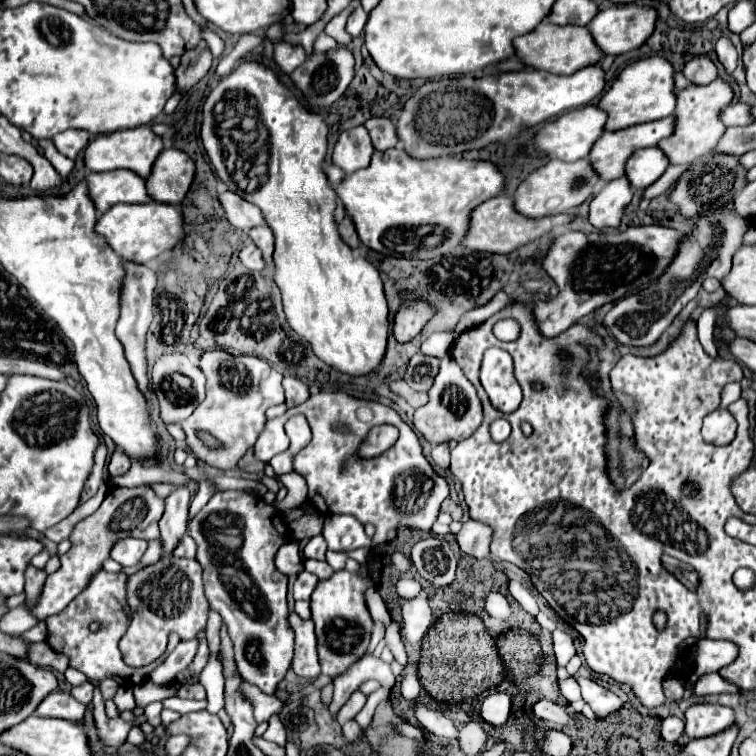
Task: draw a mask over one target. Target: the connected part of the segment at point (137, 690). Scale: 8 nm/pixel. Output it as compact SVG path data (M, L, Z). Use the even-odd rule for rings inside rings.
M144 682L144 684L138 684L134 686L134 698L136 698L136 706L144 708L148 706L150 702L156 702L156 700L166 700L166 698L172 698L176 696L180 688L180 682L172 682L168 686L160 686L160 684L154 684L154 682Z

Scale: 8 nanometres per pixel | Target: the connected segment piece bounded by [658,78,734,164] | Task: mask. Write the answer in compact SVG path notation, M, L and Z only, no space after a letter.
M716 78L712 84L706 86L688 86L676 92L674 132L658 142L658 148L668 156L670 164L692 164L718 144L720 136L726 130L726 126L718 120L718 112L722 112L722 108L732 102L732 96L734 94L730 84L720 78Z

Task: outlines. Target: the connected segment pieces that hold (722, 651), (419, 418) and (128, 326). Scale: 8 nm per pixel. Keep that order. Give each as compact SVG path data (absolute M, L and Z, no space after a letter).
M700 640L696 650L688 657L694 668L687 680L680 679L683 685L690 685L698 676L708 672L718 672L720 668L728 666L738 654L738 646L726 640Z
M444 356L440 364L440 372L434 380L434 386L430 388L428 404L420 406L414 412L414 428L430 444L440 444L440 442L452 442L452 440L460 442L472 436L480 424L482 424L482 402L476 394L476 388L464 376L462 368L450 356Z
M126 264L126 280L124 280L124 290L122 290L122 306L120 306L120 320L116 326L116 336L124 346L126 360L130 362L132 374L138 382L140 392L144 394L148 406L152 408L152 392L150 392L148 379L148 364L146 364L146 332L152 324L152 300L154 300L154 288L156 288L156 274L148 266L140 264Z

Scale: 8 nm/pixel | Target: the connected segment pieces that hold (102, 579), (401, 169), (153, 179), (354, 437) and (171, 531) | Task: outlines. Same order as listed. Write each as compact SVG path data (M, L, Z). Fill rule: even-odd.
M100 570L94 576L94 580L90 582L90 586L86 588L86 592L82 592L72 604L68 604L68 608L64 612L60 612L58 616L50 616L46 620L46 628L48 628L46 644L54 652L60 652L60 654L68 656L68 664L72 668L84 672L90 680L114 678L118 684L124 684L124 686L134 686L134 684L142 682L162 660L165 660L181 640L176 633L172 632L169 635L165 653L161 658L152 662L150 666L144 666L140 670L124 666L124 660L122 660L120 650L118 650L118 642L120 642L120 638L124 636L124 632L130 624L130 616L128 616L128 608L126 608L128 606L126 604L126 593L127 575L122 572L109 573L106 570ZM94 620L102 620L108 626L100 632L92 632L90 622L94 622Z
M400 148L374 152L366 168L346 174L340 186L334 188L346 216L354 222L360 242L384 256L396 258L426 256L422 234L406 232L420 226L440 226L444 230L436 246L436 256L458 248L458 240L462 240L462 232L466 230L466 212L470 212L474 204L498 196L502 190L504 176L492 162L458 158L416 160Z
M170 144L158 154L150 176L146 178L146 190L152 200L162 204L180 204L194 178L194 162L182 150Z
M320 392L320 394L314 394L314 396L310 396L304 404L300 404L298 408L288 408L286 410L286 414L284 416L280 416L280 418L276 418L276 420L270 420L270 422L266 422L266 428L262 430L262 434L258 436L258 442L254 444L254 456L258 458L258 460L262 460L262 462L268 462L272 456L276 456L276 454L280 454L280 452L284 452L284 450L288 450L288 446L290 446L290 440L288 440L288 436L286 436L286 432L284 432L284 424L286 424L286 420L290 418L290 416L294 416L294 414L304 414L306 416L306 420L308 420L308 424L310 424L310 428L312 428L312 440L310 440L310 444L306 446L306 448L302 448L296 456L294 456L294 462L292 462L292 466L294 466L294 472L296 474L300 474L304 480L306 480L306 484L308 484L308 502L320 512L320 514L352 514L354 518L358 518L362 524L372 524L374 528L376 528L376 532L374 532L374 536L372 536L372 544L374 546L380 546L380 544L384 544L386 542L386 534L388 534L388 530L392 530L392 528L398 528L398 526L408 526L408 528L418 528L418 530L424 530L424 532L430 532L432 530L432 524L436 522L436 518L438 518L438 512L440 512L440 504L450 496L450 488L448 488L448 482L442 478L442 476L438 476L436 472L434 472L434 468L430 466L430 462L424 458L424 454L422 454L422 444L420 444L420 440L418 440L418 436L414 434L414 430L392 410L392 408L388 408L388 406L384 406L384 404L380 404L380 402L370 402L370 400L358 400L358 398L352 398L352 396L346 396L346 394L342 394L342 392ZM358 408L368 408L370 412L372 412L372 418L368 420L368 422L362 422L360 418L358 418ZM380 424L392 424L392 426L396 426L398 430L400 430L400 438L398 438L398 442L390 448L390 450L386 450L382 456L378 456L378 458L372 458L372 460L364 460L364 458L356 458L356 450L358 450L358 446L360 446L360 442L366 438L366 434L368 434L368 430L372 428L372 426L380 426ZM408 476L412 476L414 478L414 484L412 486L416 486L416 480L418 480L418 490L412 490L412 494L408 494L408 496L404 496L404 498L398 498L398 494L396 494L396 488L398 488L398 484L400 482L404 482ZM422 484L430 484L430 490L422 490Z
M186 486L178 488L172 496L166 498L166 512L160 520L160 542L162 542L162 558L170 556L174 548L180 544L186 534L190 492Z

